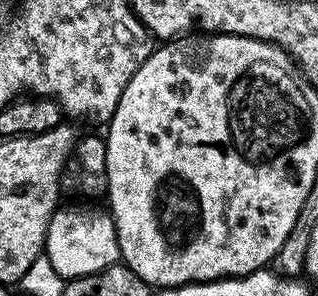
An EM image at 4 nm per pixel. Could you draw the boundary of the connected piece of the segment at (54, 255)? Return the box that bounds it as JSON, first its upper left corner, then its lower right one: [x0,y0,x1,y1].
[45,207,120,278]

